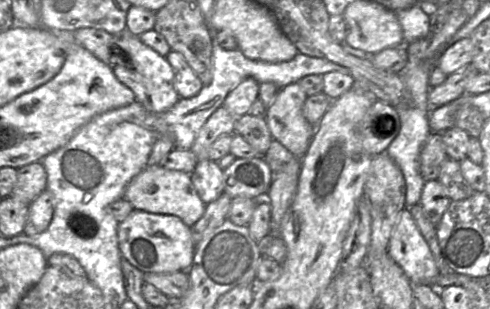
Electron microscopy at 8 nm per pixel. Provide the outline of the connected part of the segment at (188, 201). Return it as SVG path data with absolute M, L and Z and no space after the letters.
M147 165L128 184L123 198L131 203L134 210L175 215L189 227L192 227L202 217L207 205L196 191L191 174L167 169L162 165Z

